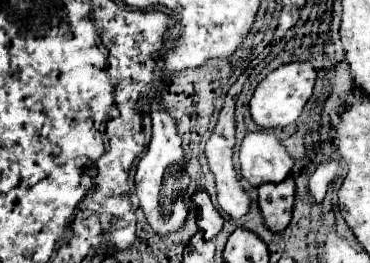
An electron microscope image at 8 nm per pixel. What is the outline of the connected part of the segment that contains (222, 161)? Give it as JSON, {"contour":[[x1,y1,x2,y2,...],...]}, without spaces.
{"contour":[[246,75,238,77,236,85,232,85,230,91,226,93,226,97,224,97,224,107,222,107,222,111,220,111,218,123,216,123,212,135,210,135,208,143,206,143,206,151,204,151,206,161,208,161,208,167,210,167,210,171,214,173,214,179,216,179,216,199,218,199,218,205,220,205,222,211,228,213,232,219,242,217,242,215,248,211,248,207,250,207,250,197,248,197,248,193,244,191,244,187,240,185,238,175,236,175,236,169,234,169,234,163,232,163,232,149,234,149,234,143,236,143,236,139,234,139,234,127,236,127,236,123,234,123,234,103,236,103,236,99,238,99,238,95,240,95,240,91,242,91,244,81,246,81]]}

